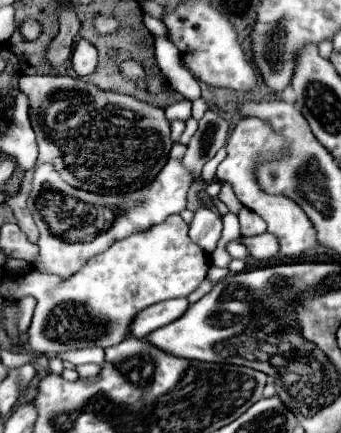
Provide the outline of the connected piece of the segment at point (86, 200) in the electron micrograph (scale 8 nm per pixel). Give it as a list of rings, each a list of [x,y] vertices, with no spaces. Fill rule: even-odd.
[[[175,144],[157,180],[153,180],[143,190],[137,190],[125,196],[99,196],[99,194],[75,190],[75,198],[71,198],[69,194],[53,192],[49,190],[49,182],[59,178],[59,174],[53,170],[51,164],[41,164],[33,178],[33,194],[27,200],[33,220],[41,232],[41,238],[37,244],[39,246],[39,270],[45,274],[71,276],[89,258],[105,252],[113,242],[123,240],[135,232],[147,230],[155,224],[161,224],[167,216],[179,214],[181,210],[185,210],[187,190],[195,182],[195,178],[191,178],[191,172],[185,170],[181,162],[185,150],[187,148],[183,144]],[[43,210],[49,210],[49,214],[45,214]],[[71,232],[95,232],[95,238],[71,240]]]

